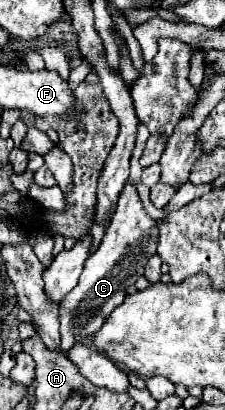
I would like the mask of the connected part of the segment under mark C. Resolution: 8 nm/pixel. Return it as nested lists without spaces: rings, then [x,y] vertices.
[[[126,183],[116,203],[108,231],[102,237],[102,243],[86,259],[78,285],[60,303],[60,335],[62,335],[60,349],[62,351],[68,351],[76,341],[80,341],[80,337],[90,337],[102,327],[106,317],[118,305],[122,305],[126,297],[126,289],[134,285],[138,277],[142,277],[144,263],[148,261],[148,255],[154,255],[154,253],[156,253],[156,223],[152,217],[144,213],[134,185]]]

